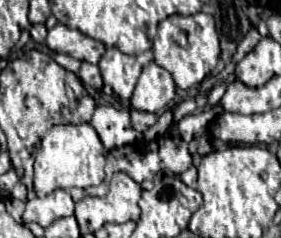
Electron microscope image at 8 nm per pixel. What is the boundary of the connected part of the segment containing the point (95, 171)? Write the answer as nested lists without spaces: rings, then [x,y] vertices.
[[[62,124],[52,126],[42,138],[42,146],[37,151],[34,162],[34,190],[38,196],[46,196],[56,188],[88,188],[98,186],[104,180],[106,154],[104,146],[90,124]]]

